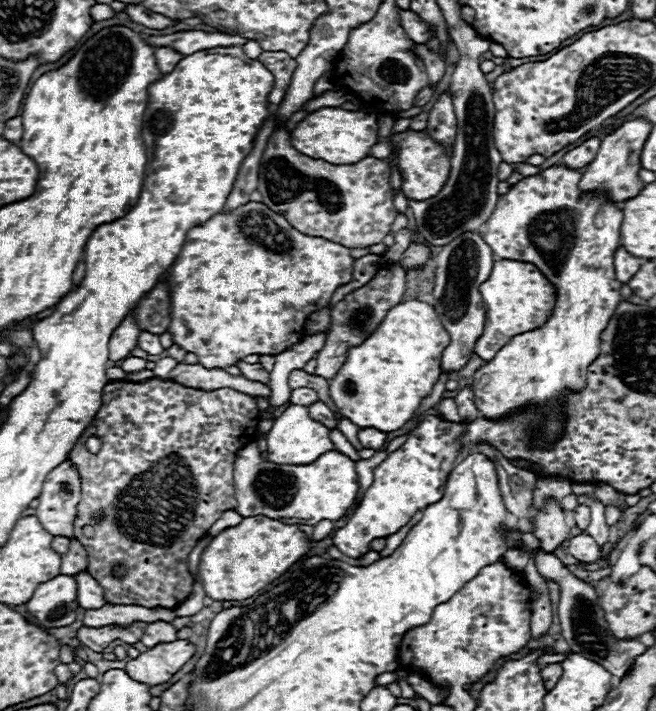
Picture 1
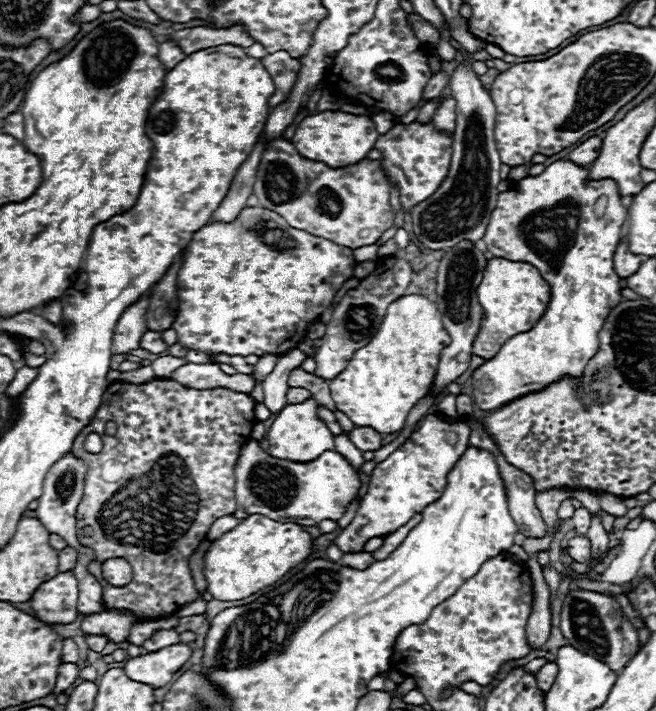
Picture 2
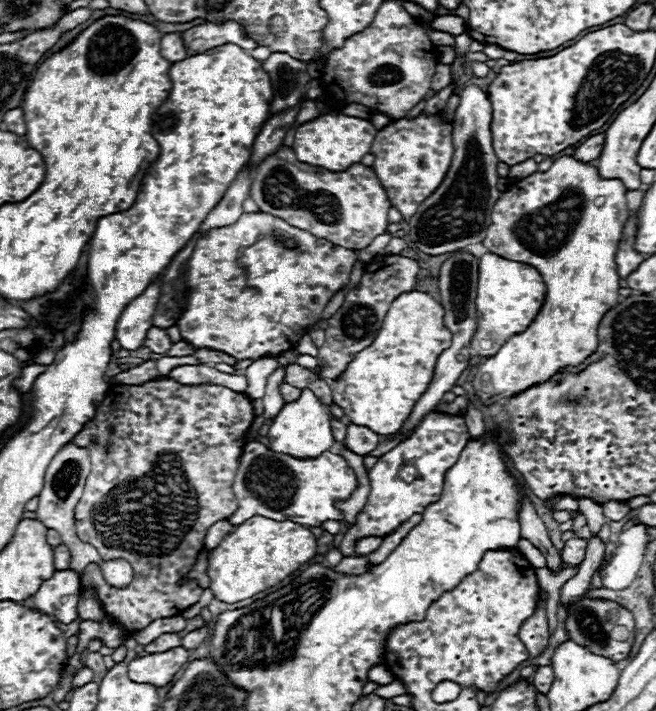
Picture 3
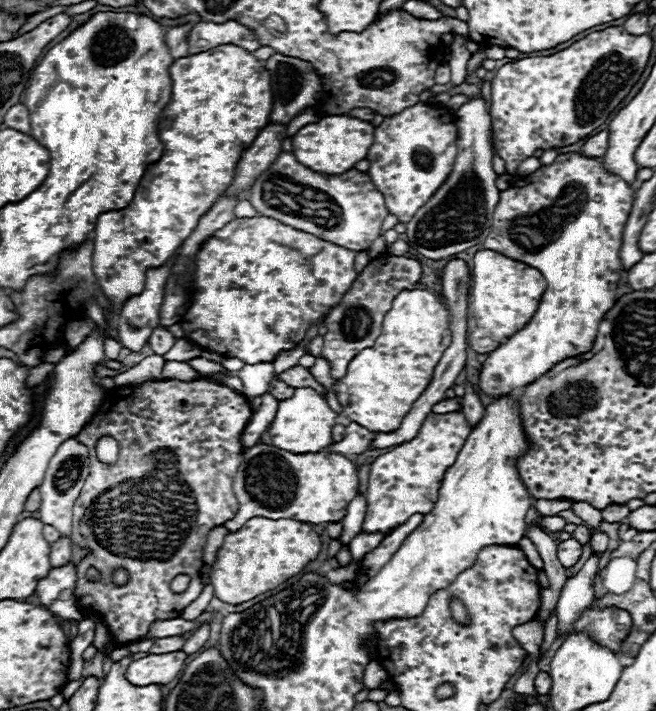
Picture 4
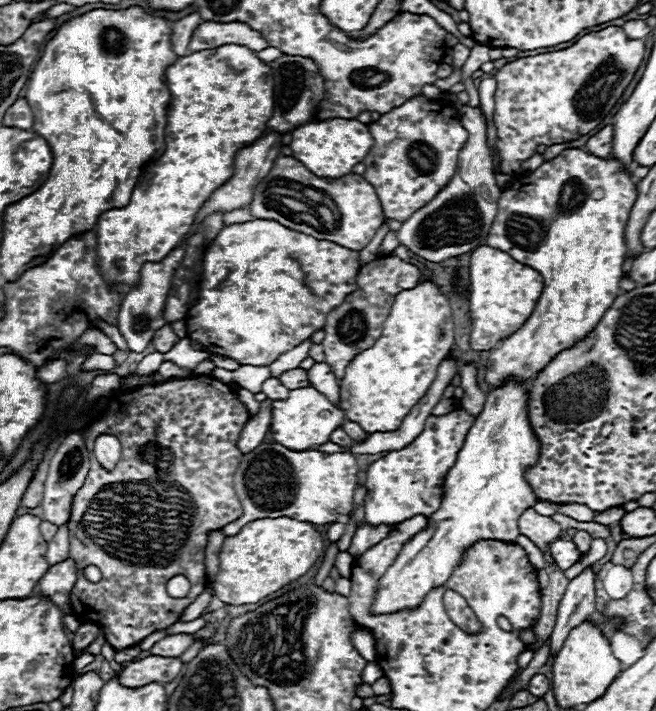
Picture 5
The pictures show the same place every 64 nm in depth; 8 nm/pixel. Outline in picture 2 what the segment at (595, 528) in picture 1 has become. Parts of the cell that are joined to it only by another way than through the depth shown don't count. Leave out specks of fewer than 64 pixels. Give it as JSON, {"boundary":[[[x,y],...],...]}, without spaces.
{"boundary":[[[592,516],[592,524],[588,528],[588,534],[586,534],[592,542],[592,558],[598,558],[602,552],[608,550],[608,532],[604,530],[602,526],[602,516]]]}

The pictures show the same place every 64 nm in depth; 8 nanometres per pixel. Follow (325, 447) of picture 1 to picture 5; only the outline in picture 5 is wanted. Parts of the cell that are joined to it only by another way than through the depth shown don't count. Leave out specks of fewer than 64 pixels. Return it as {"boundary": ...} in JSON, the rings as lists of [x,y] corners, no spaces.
{"boundary":[[[296,388],[290,392],[286,400],[276,400],[272,404],[272,424],[270,432],[274,442],[282,444],[288,450],[304,452],[314,450],[316,446],[322,446],[330,440],[330,434],[342,424],[344,412],[336,406],[332,406],[324,394],[320,394],[316,388]]]}

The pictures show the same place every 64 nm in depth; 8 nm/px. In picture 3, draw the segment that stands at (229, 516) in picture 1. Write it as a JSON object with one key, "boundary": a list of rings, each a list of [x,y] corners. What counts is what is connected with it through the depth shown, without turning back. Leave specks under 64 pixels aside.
{"boundary":[[[226,518],[220,520],[220,522],[216,522],[216,524],[212,524],[210,530],[208,530],[208,534],[206,534],[206,540],[204,540],[208,552],[214,550],[214,548],[222,542],[222,538],[224,538],[226,534],[230,534],[232,530],[234,530],[234,526],[232,526],[230,520],[226,520]]]}

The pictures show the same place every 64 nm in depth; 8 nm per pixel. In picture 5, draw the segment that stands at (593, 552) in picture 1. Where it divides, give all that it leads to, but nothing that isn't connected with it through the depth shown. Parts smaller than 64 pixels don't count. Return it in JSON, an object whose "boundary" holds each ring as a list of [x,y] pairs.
{"boundary":[[[554,540],[550,546],[550,552],[562,570],[568,570],[572,564],[576,564],[580,560],[578,546],[572,540]]]}

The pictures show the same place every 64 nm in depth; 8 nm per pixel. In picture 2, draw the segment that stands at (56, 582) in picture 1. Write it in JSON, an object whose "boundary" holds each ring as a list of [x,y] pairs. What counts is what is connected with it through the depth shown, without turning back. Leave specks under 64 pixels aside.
{"boundary":[[[60,572],[48,582],[40,584],[40,588],[32,596],[34,614],[46,624],[72,624],[78,616],[76,610],[78,600],[78,580],[72,572]]]}

